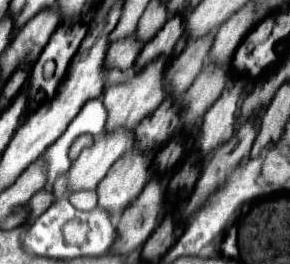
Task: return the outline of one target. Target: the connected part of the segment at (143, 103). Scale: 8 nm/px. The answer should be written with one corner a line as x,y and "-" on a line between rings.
158,59
158,61
150,63
144,71
140,71
136,75
130,73
128,81
124,85
108,87
104,91
104,95
102,95
104,107
108,111
104,133
116,131
116,129
132,129
142,119
152,115
152,111
156,111
156,107
160,107
160,103
164,101
164,85
162,85
162,81
164,81
164,59

